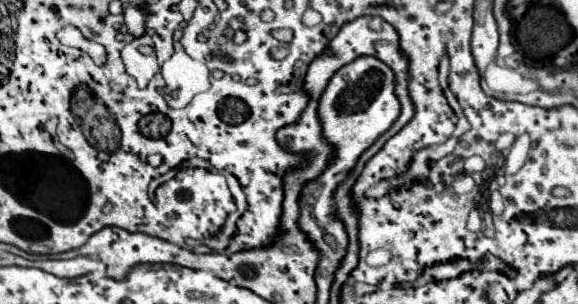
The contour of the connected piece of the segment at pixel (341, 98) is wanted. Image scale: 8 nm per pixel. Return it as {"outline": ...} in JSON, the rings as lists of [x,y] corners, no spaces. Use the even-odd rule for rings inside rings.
{"outline":[[[358,57],[356,61],[340,67],[332,75],[332,81],[328,81],[320,97],[318,105],[320,125],[324,129],[324,141],[334,149],[334,153],[326,169],[314,181],[308,181],[302,187],[298,201],[300,201],[300,231],[306,237],[314,237],[324,245],[328,253],[326,259],[332,265],[330,271],[336,271],[348,245],[344,225],[334,217],[332,191],[352,171],[360,153],[366,151],[382,133],[386,133],[398,115],[400,115],[400,103],[394,95],[394,73],[386,63],[382,63],[376,57]]]}

